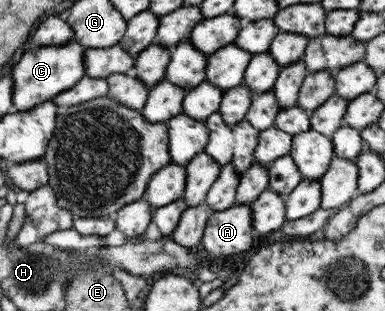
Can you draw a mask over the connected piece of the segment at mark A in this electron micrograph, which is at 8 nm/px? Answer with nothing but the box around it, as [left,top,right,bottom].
[200,203,253,258]

